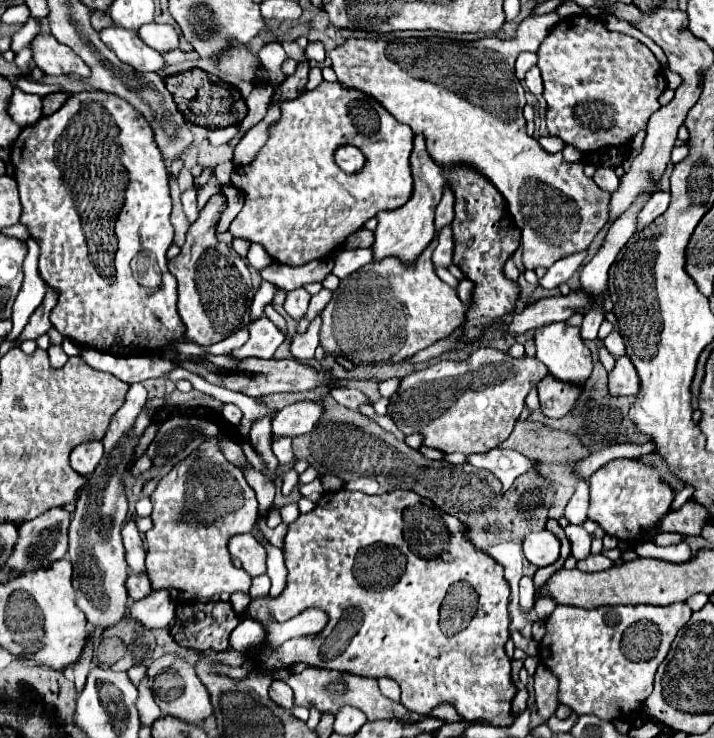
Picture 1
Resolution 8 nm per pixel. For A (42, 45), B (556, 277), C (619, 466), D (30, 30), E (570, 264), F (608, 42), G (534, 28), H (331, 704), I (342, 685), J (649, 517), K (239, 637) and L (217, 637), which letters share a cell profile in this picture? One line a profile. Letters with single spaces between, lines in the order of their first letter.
A
B E
C J
D
F
G
H I
K
L

